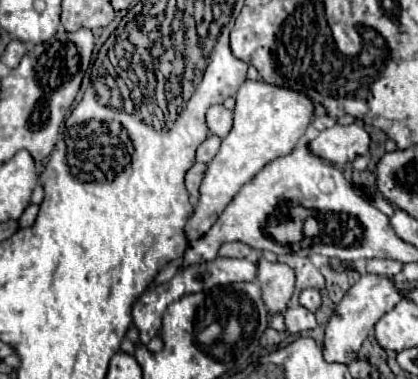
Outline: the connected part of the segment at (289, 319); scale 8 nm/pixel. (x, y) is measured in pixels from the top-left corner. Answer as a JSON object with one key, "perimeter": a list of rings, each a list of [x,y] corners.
{"perimeter":[[[289,307],[285,313],[285,325],[287,325],[287,331],[291,335],[295,333],[303,333],[303,331],[311,331],[317,327],[317,321],[315,321],[315,315],[311,311],[307,311],[305,307]]]}

